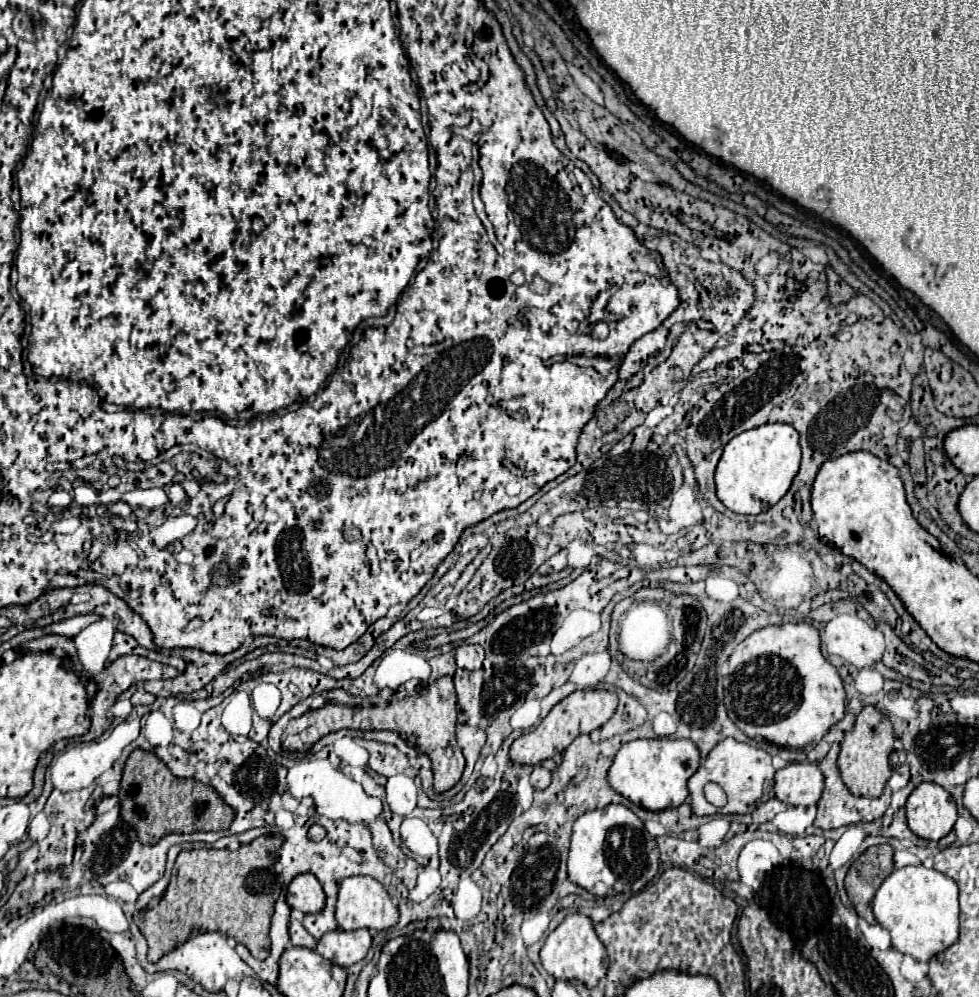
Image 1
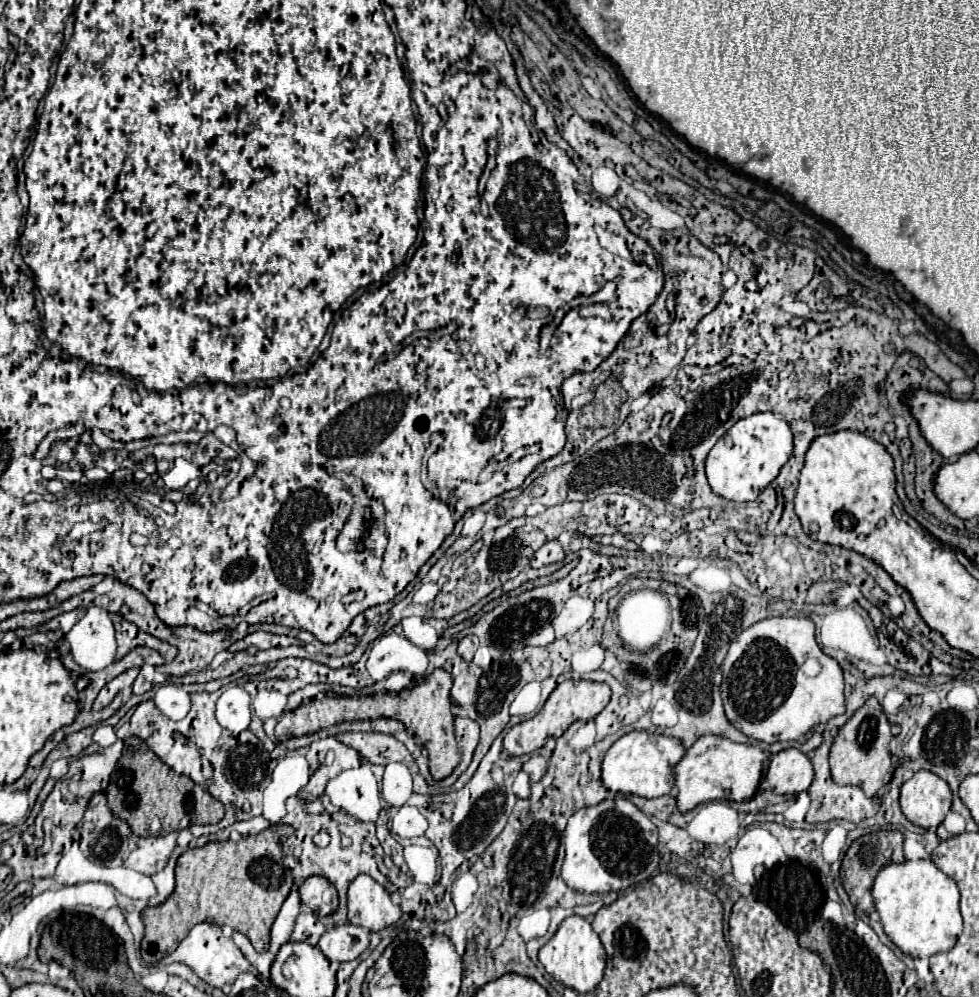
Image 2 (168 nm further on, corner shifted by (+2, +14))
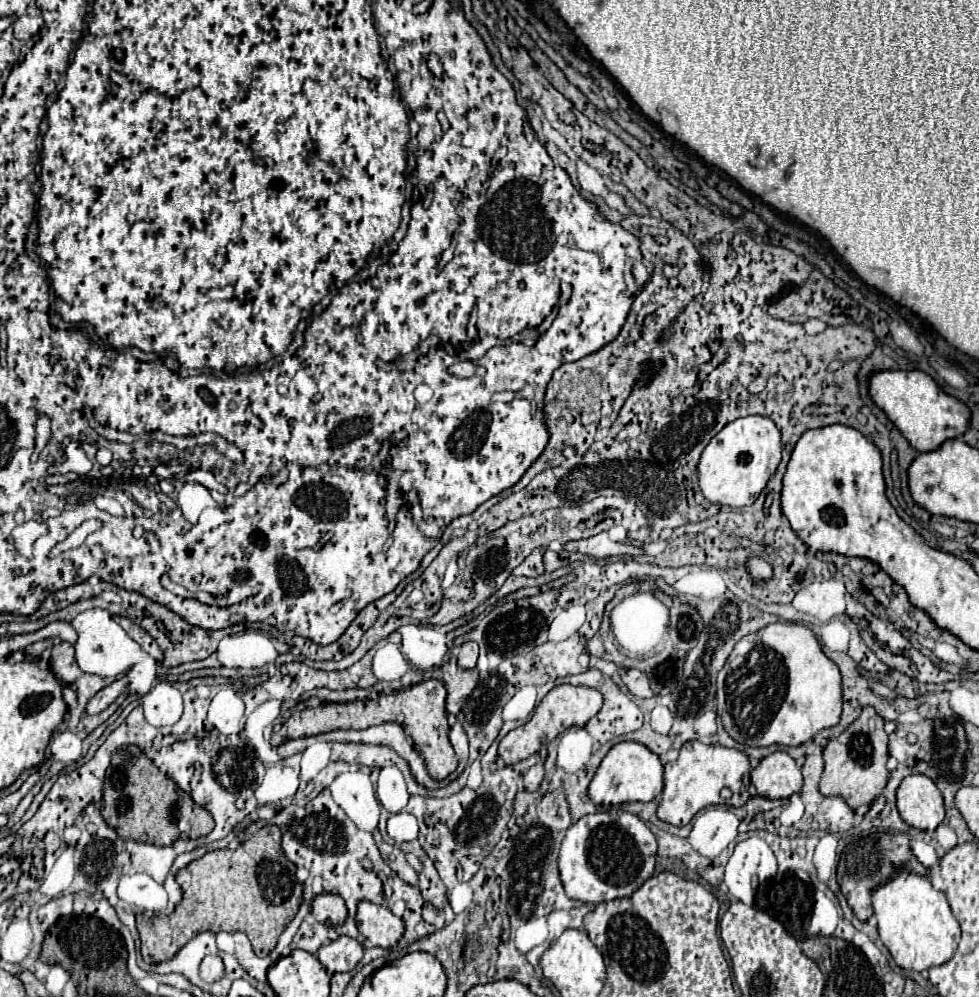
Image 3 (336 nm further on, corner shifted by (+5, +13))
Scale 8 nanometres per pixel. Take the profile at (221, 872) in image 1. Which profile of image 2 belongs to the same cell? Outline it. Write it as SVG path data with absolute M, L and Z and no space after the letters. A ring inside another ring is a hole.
M272 824L260 834L240 842L208 842L202 848L186 850L176 862L176 888L172 896L142 912L146 926L142 958L150 964L160 962L176 950L194 924L208 920L242 932L258 952L266 950L270 926L292 888L292 874L282 866L282 840L286 840L290 832L294 832L294 828L288 824Z

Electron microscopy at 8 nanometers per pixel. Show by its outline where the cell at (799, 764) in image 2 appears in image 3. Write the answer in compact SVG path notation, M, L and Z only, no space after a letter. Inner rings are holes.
M775 751L759 761L751 771L751 785L765 799L785 799L801 791L801 767L783 751Z

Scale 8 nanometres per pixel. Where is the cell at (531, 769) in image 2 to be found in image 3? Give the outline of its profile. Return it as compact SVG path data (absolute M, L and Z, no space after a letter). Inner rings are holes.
M537 763L537 765L533 765L525 775L523 775L523 785L525 785L525 791L537 791L539 789L539 785L541 785L541 781L543 781L543 765L541 763Z

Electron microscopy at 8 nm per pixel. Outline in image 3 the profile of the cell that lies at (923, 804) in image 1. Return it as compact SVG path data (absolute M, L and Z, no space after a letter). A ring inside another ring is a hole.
M909 775L897 789L897 809L901 819L915 829L933 831L945 819L943 795L925 775Z

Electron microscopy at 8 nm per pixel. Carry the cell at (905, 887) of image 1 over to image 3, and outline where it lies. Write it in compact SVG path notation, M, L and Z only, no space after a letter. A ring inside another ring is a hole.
M897 873L873 893L873 909L879 921L879 937L889 949L897 967L907 971L925 971L947 963L955 955L961 939L961 929L951 913L943 893L935 891L927 875Z

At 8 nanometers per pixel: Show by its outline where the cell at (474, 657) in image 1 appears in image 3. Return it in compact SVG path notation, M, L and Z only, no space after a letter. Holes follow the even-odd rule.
M471 641L463 643L461 645L461 651L459 651L459 667L463 669L473 669L477 665L477 657L479 657L479 647Z

